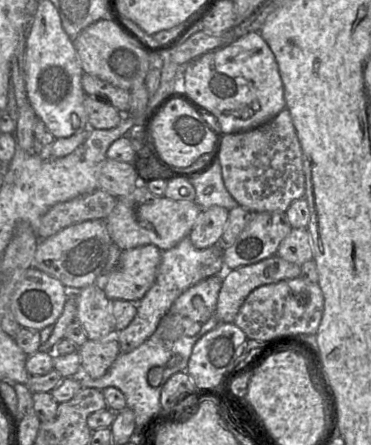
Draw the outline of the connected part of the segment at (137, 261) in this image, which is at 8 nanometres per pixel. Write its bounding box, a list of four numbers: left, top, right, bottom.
[102,245,161,303]

